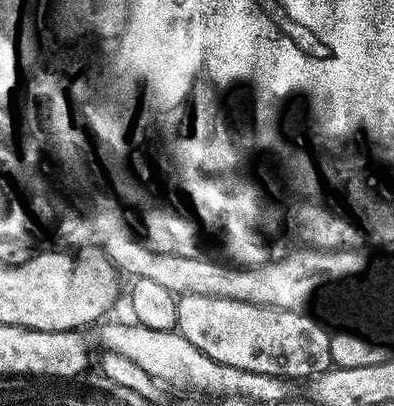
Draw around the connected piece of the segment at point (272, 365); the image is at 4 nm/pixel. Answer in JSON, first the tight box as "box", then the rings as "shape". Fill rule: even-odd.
{"box":[176,294,331,381],"shape":[[[188,294],[187,296],[177,297],[178,303],[178,327],[176,331],[184,338],[188,338],[188,342],[192,342],[192,346],[196,346],[196,350],[200,350],[204,354],[208,354],[208,358],[212,358],[216,362],[224,362],[224,366],[236,366],[240,370],[252,370],[252,374],[272,374],[273,376],[287,376],[292,381],[299,381],[300,376],[309,378],[325,368],[331,367],[330,363],[330,337],[331,333],[326,332],[326,328],[318,320],[313,320],[313,315],[305,312],[293,312],[292,310],[284,310],[283,308],[273,308],[272,306],[260,306],[259,304],[249,304],[248,302],[236,302],[232,298],[208,298],[204,294]]]}

